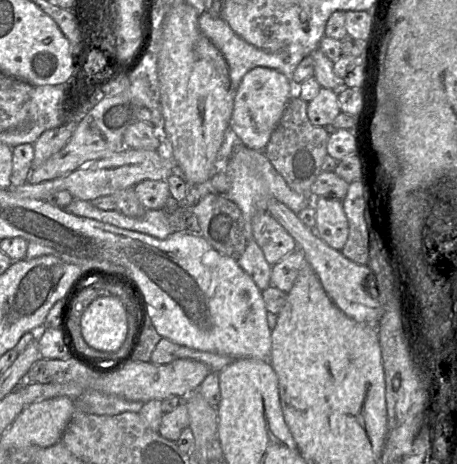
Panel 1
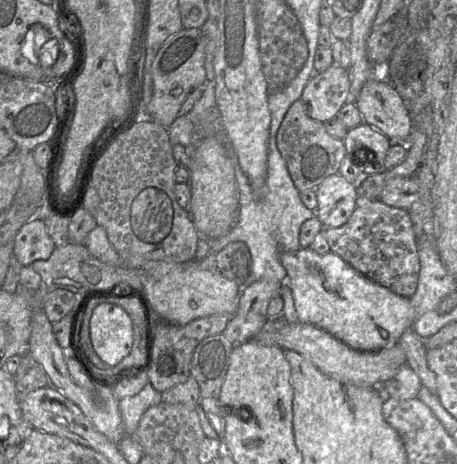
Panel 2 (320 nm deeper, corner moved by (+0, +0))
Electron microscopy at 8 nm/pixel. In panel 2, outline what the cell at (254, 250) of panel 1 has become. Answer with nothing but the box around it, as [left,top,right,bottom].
[222,279,282,345]

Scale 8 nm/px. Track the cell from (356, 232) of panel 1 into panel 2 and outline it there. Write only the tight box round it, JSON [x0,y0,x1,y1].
[322,200,420,298]

